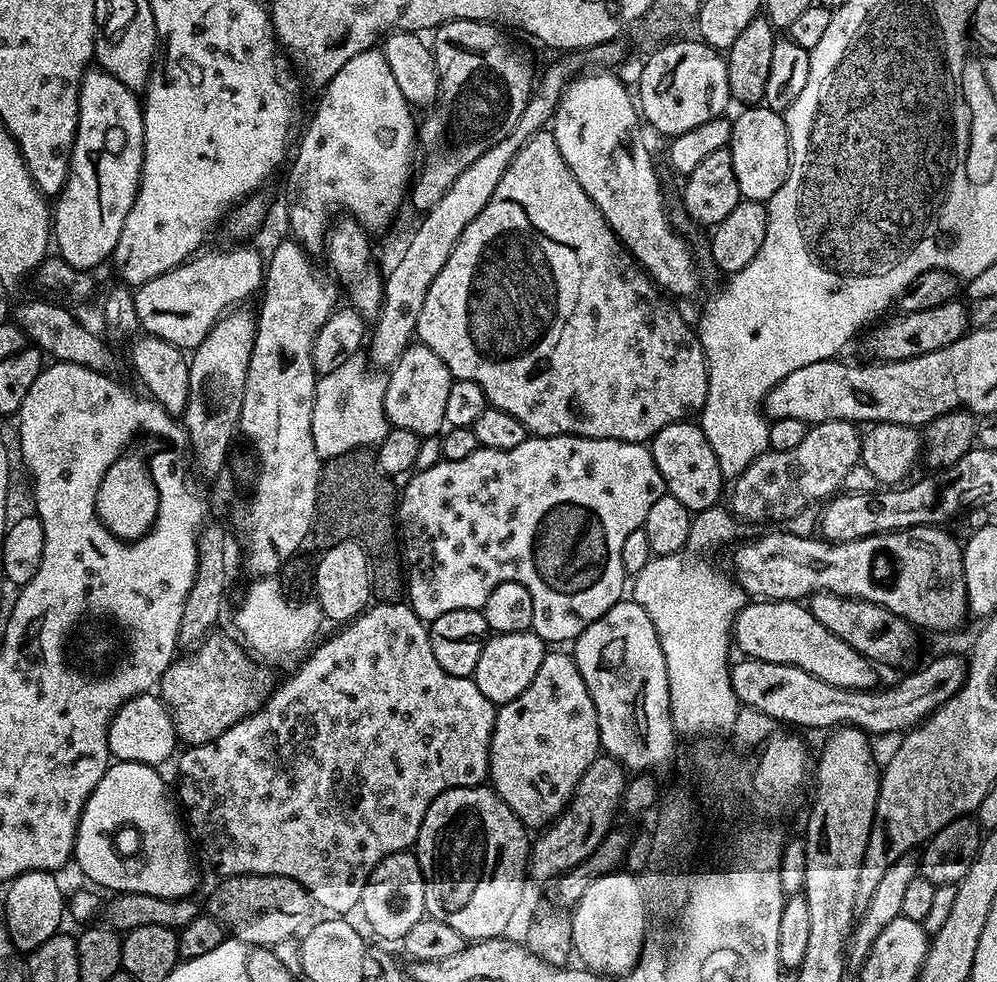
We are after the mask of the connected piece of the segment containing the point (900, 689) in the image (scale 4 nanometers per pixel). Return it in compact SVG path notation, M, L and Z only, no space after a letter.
M944 654L886 690L846 689L830 686L801 667L752 657L740 660L729 667L729 674L731 688L741 705L754 708L780 724L823 730L846 725L861 728L872 736L914 728L961 689L968 673L965 655Z

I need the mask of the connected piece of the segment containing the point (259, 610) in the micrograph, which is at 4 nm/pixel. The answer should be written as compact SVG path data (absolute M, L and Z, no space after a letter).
M260 578L249 586L248 593L236 612L236 628L240 631L238 636L245 649L257 661L284 660L287 656L294 655L299 648L307 649L317 639L316 631L320 628L320 620L322 621L320 605L315 602L296 603L300 602L289 599L280 587L279 579Z

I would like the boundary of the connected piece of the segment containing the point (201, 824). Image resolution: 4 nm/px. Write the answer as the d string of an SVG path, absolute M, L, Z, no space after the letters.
M373 603L367 610L361 612L355 620L345 623L341 628L344 629L330 637L329 640L324 641L322 644L317 643L315 647L307 653L309 656L297 666L296 673L294 673L289 680L284 680L281 684L279 681L279 683L273 687L268 699L265 700L264 705L262 705L260 709L250 713L246 718L242 718L234 726L230 726L230 730L218 734L218 738L214 738L205 744L193 744L185 747L178 756L178 761L180 760L180 796L178 792L178 804L182 809L182 816L186 821L187 831L194 841L194 848L198 853L199 859L201 861L204 859L205 862L217 872L217 877L220 878L226 876L281 876L282 878L290 878L305 888L313 901L315 901L319 907L321 904L321 906L328 911L325 913L328 914L352 914L348 912L353 911L355 913L357 909L359 909L362 890L363 887L366 886L367 879L370 878L371 872L392 852L402 852L411 849L413 845L415 845L418 834L422 830L422 818L426 818L426 810L430 810L430 806L434 802L434 798L438 798L438 794L442 794L451 788L474 788L483 785L485 781L488 780L488 755L492 753L492 731L494 730L494 722L496 721L496 714L498 711L497 705L493 704L491 700L488 700L486 694L482 694L482 690L478 690L475 679L466 676L446 674L446 670L442 670L442 666L438 666L438 658L434 658L434 650L430 646L430 638L428 637L428 629L425 621L419 620L414 614L412 607L407 603Z

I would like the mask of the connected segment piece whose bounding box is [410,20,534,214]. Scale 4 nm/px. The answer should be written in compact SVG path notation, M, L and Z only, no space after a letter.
M451 20L435 29L433 36L436 37L430 40L432 56L436 59L438 94L434 104L436 113L421 119L418 124L418 148L422 156L424 152L424 161L421 164L419 161L418 175L410 184L410 204L412 200L417 213L431 210L470 162L482 158L490 146L508 137L518 118L522 118L522 110L532 95L534 76L532 80L531 66L500 37L496 27L495 23L482 20Z

